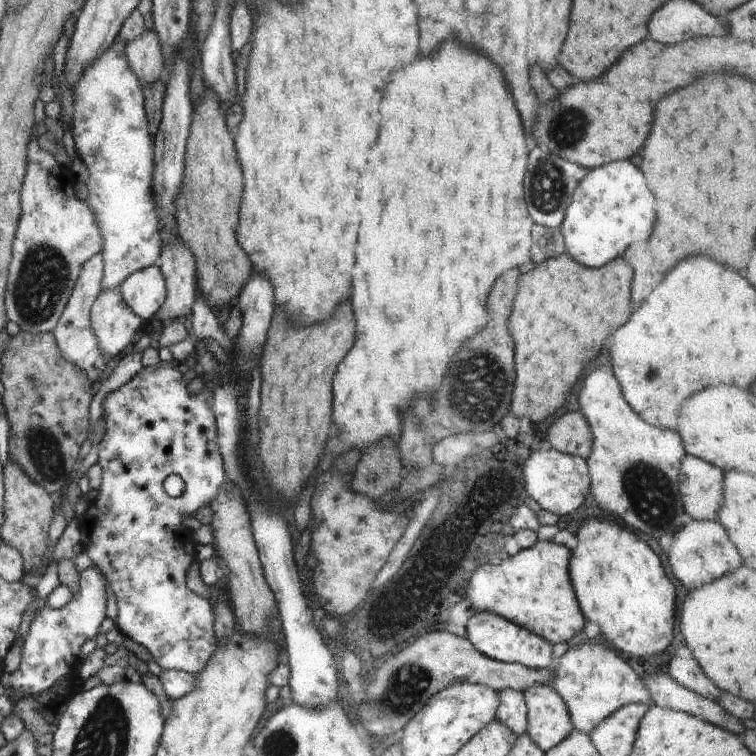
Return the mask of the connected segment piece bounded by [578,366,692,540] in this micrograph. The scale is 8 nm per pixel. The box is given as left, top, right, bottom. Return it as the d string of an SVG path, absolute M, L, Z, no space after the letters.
M604 366L596 368L592 374L588 374L582 380L578 392L578 404L594 436L587 464L591 484L589 492L598 508L628 522L626 526L630 526L632 530L646 532L654 540L660 540L660 536L667 535L668 532L674 536L684 524L692 522L692 518L685 511L679 492L678 476L680 476L680 465L685 450L678 431L658 428L649 422L644 422L624 400L620 382L616 380L614 373Z

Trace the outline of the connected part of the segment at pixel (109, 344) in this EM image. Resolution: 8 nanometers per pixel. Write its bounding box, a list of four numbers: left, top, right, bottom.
[91,288,144,362]

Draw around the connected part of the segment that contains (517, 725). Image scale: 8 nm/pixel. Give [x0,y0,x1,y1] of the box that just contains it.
[496,690,527,736]

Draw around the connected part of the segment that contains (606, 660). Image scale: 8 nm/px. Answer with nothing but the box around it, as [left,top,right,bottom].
[551,638,652,734]

